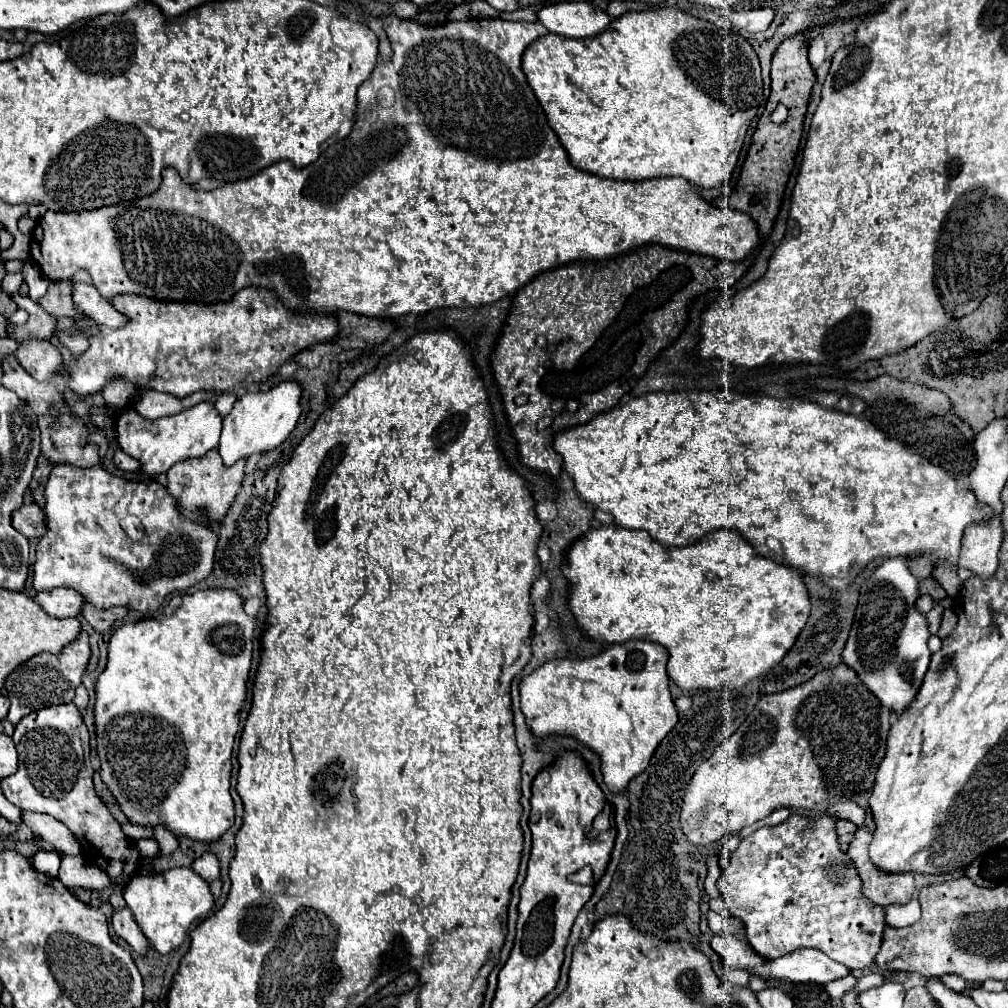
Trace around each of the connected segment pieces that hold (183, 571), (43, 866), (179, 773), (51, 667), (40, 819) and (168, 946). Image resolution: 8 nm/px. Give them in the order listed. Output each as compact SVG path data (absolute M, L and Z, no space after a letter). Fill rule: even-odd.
M54 466L46 484L46 526L48 532L40 538L36 546L36 562L32 572L32 586L36 592L52 590L52 588L74 588L86 600L100 610L108 610L114 606L136 608L138 612L156 612L164 598L174 592L182 592L204 580L212 572L214 550L218 534L206 514L206 510L198 510L196 516L200 520L184 518L178 506L178 500L170 496L166 486L156 480L134 482L122 476L112 476L102 466L78 468L78 466ZM134 514L140 518L144 526L144 538L134 542L126 536L120 522L124 516Z
M36 852L32 856L32 862L34 862L34 866L36 866L38 872L56 878L58 876L58 870L60 870L62 858L56 852Z
M214 588L200 590L190 596L172 596L166 608L156 618L146 618L140 622L124 624L118 628L108 646L108 664L96 682L96 740L98 754L102 762L102 780L120 802L122 812L132 824L138 826L156 826L164 824L172 834L188 836L200 842L218 840L234 824L234 802L230 796L230 772L232 772L232 746L240 726L240 710L244 708L248 696L248 672L252 660L252 632L256 628L256 618L244 612L244 600L234 590Z
M82 632L76 642L66 646L58 656L52 654L38 654L22 664L22 668L16 668L6 678L6 692L10 698L10 712L8 720L16 726L26 714L32 714L34 710L42 710L46 706L58 706L68 704L74 700L76 688L82 684L82 674L90 660L90 646L88 646L88 634Z
M22 812L22 820L34 832L36 838L48 842L56 852L62 852L62 856L82 854L80 842L60 820L48 814L36 814L36 812Z
M172 868L156 876L138 874L124 892L124 900L132 910L142 934L160 954L176 950L184 942L188 926L196 918L206 916L214 906L210 886L202 878L198 878L192 868Z

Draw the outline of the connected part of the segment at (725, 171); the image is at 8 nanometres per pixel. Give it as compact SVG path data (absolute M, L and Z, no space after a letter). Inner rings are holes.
M678 8L626 12L624 16L614 18L602 34L598 34L594 38L584 38L584 40L570 40L570 38L546 34L526 48L526 52L522 56L522 72L526 74L526 80L530 82L530 88L534 90L534 96L538 98L538 102L550 122L550 128L556 132L562 148L566 150L570 164L578 170L584 170L584 172L590 172L590 174L596 174L602 178L612 178L612 180L638 182L638 180L650 180L650 178L658 178L658 176L664 176L664 178L682 176L692 186L700 186L700 188L714 188L714 186L724 184L730 178L732 170L736 168L746 130L748 130L752 118L758 114L758 106L762 104L760 62L758 62L758 56L754 54L752 46L740 34L726 30L726 28L718 28L706 20L694 18ZM698 54L704 54L704 62L696 60Z

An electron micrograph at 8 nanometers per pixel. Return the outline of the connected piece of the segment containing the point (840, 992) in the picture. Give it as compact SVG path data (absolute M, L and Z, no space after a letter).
M846 976L846 978L842 978L842 980L836 980L836 982L830 982L830 984L826 984L826 992L830 994L830 998L842 998L846 992L850 992L850 990L854 990L854 986L856 986L856 976Z

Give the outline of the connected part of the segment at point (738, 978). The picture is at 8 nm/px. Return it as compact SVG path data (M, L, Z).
M726 970L726 980L734 986L742 986L742 984L748 984L748 976L746 970Z

